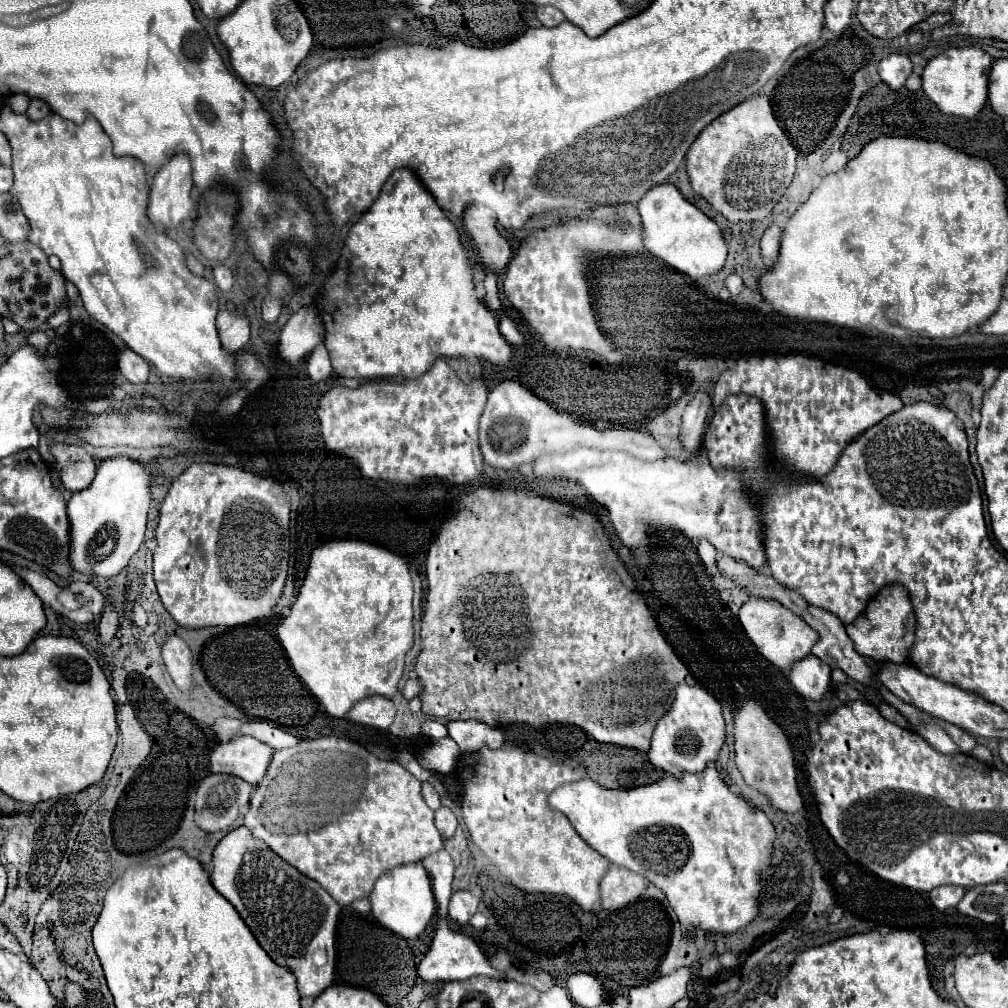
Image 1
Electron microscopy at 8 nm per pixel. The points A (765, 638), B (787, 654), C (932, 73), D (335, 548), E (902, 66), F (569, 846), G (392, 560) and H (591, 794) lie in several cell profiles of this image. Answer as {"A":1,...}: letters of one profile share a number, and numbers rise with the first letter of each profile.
{"A":1,"B":1,"C":2,"D":3,"E":4,"F":5,"G":3,"H":6}

